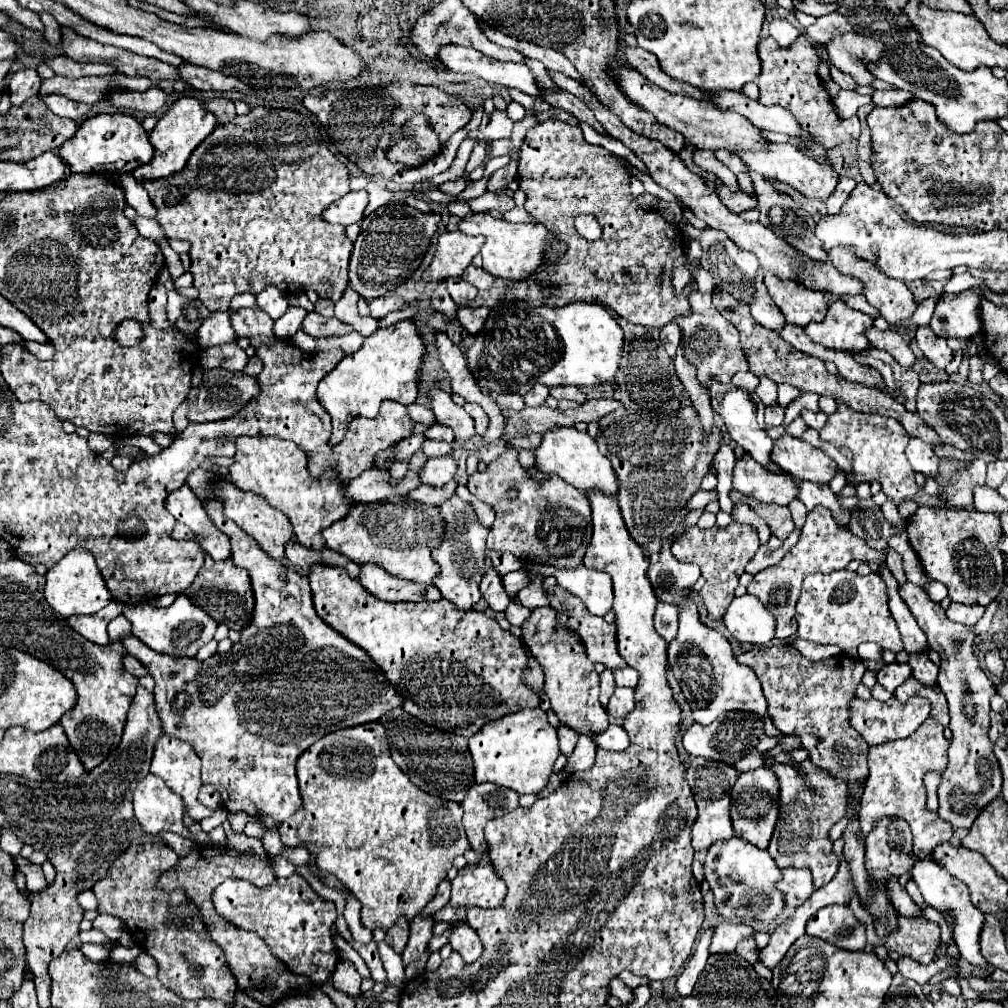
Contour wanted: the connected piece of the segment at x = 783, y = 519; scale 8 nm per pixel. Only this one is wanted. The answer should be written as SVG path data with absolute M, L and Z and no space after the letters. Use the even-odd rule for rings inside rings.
M731 490L729 496L731 496L735 502L737 502L737 500L747 502L761 518L767 520L767 524L769 524L769 528L771 528L771 534L775 534L777 538L785 540L785 538L795 530L787 506L779 506L779 504L763 504L763 502L745 498L743 494L739 494L739 492L735 492L735 490Z

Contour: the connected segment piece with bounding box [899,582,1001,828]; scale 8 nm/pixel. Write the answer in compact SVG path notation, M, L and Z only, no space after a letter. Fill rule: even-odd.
M907 582L905 586L899 586L899 594L921 630L925 632L931 650L939 652L941 656L937 684L949 702L949 728L953 732L953 740L947 750L949 764L939 784L939 816L951 822L953 828L969 828L977 818L979 810L987 806L993 798L997 798L1001 792L1001 768L993 754L993 742L989 740L989 700L993 698L995 688L989 676L979 668L979 662L971 650L975 634L989 630L999 602L991 602L983 618L973 626L973 630L967 630L967 626L947 620L945 610L937 602L929 600L929 596L919 586ZM979 764L983 764L983 778L979 772Z

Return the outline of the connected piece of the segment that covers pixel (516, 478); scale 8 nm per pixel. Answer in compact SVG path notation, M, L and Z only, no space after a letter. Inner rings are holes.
M507 448L487 466L485 472L471 474L467 488L473 496L493 506L497 512L487 538L487 550L511 552L523 564L575 568L583 562L593 530L589 500L561 478L547 476L545 480L535 480L519 464L517 448ZM511 490L517 492L517 498L507 498Z

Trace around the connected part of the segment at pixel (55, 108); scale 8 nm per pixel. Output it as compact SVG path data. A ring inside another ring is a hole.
M47 94L47 96L41 96L41 100L57 116L67 116L67 118L73 118L73 120L83 120L83 118L89 116L87 104L79 104L79 102L67 98L63 94Z

